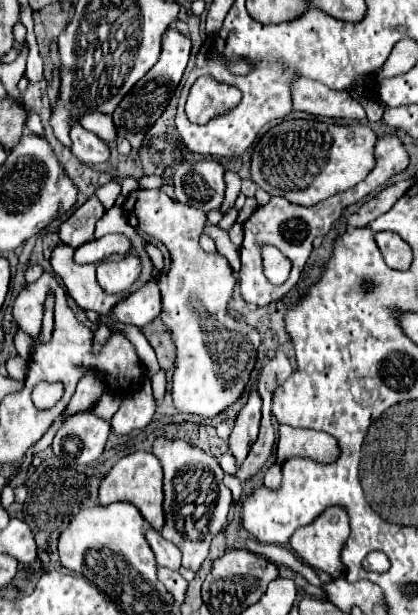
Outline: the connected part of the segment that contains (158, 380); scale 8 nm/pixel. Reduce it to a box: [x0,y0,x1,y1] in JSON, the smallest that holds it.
[150,369,168,401]

